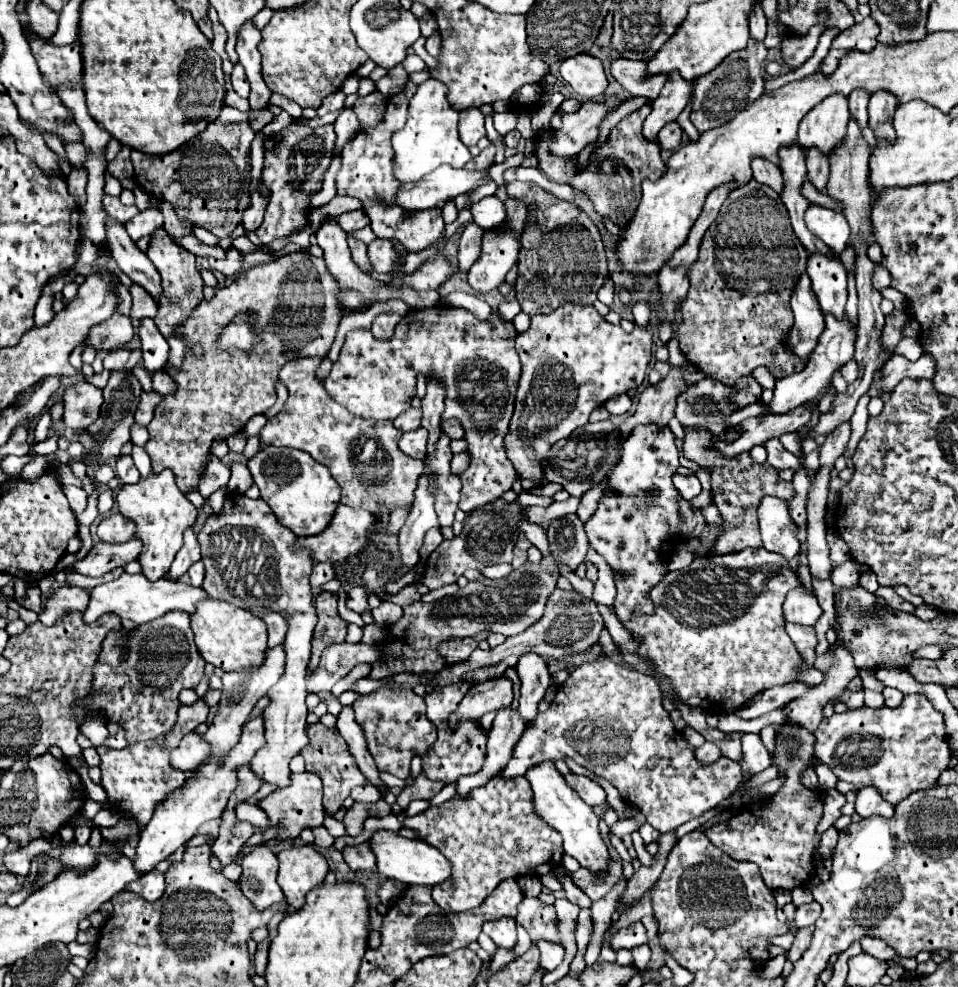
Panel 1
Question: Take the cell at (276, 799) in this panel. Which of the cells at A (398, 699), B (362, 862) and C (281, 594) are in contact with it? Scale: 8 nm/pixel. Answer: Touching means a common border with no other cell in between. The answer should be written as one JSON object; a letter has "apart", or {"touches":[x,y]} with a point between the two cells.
{"A":"apart","B":"apart","C":{"touches":[289,783]}}

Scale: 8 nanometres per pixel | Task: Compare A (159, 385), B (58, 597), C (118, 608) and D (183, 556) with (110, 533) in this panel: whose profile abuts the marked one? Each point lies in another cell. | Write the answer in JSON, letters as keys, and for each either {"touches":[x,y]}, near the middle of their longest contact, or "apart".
{"A":"apart","B":"apart","C":"apart","D":"apart"}

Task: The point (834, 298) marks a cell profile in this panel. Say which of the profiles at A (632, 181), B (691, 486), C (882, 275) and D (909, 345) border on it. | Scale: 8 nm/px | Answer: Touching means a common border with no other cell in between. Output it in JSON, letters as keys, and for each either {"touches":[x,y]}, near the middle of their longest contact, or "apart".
{"A":"apart","B":"apart","C":"apart","D":"apart"}

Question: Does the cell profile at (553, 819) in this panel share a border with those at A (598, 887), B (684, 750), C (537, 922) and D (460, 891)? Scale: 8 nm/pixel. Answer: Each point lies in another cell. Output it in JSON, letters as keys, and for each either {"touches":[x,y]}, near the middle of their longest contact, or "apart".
{"A":{"touches":[595,873]},"B":{"touches":[538,764]},"C":"apart","D":{"touches":[540,814]}}

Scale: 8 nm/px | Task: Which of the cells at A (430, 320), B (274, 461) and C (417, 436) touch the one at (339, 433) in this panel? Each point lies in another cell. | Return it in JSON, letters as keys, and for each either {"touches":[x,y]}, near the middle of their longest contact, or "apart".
{"A":{"touches":[348,410]},"B":{"touches":[316,461]},"C":{"touches":[406,453]}}

